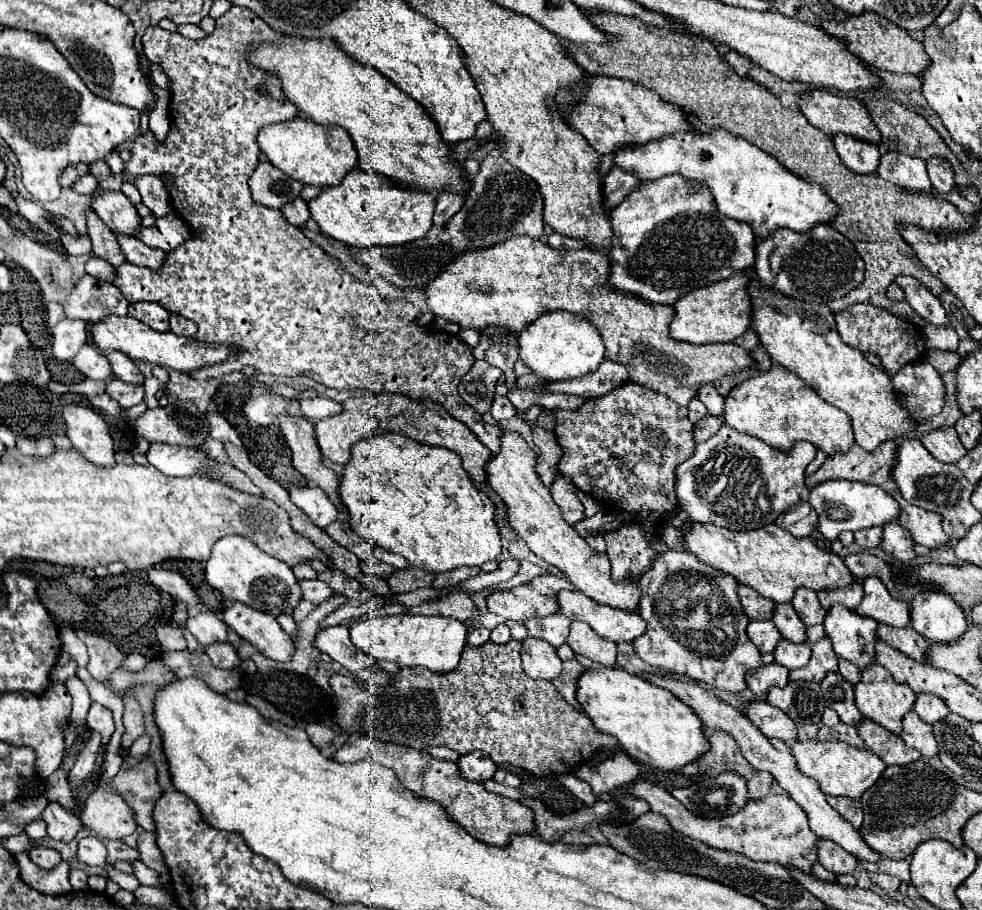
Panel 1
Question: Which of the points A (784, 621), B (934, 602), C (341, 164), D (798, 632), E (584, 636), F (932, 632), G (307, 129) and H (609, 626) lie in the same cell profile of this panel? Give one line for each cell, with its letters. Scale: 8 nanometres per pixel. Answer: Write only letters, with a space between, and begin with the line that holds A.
A D
B F
C G
E
H

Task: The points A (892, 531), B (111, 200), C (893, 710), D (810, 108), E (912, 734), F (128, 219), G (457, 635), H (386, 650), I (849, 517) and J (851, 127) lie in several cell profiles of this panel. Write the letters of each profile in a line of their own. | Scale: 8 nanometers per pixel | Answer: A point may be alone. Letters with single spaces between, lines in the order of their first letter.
A
B F
C
D J
E
G H
I

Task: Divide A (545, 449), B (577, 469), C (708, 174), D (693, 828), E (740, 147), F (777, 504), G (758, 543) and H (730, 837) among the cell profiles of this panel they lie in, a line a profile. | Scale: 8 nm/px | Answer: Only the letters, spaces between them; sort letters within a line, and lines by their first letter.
A
B
C E
D H
F
G

